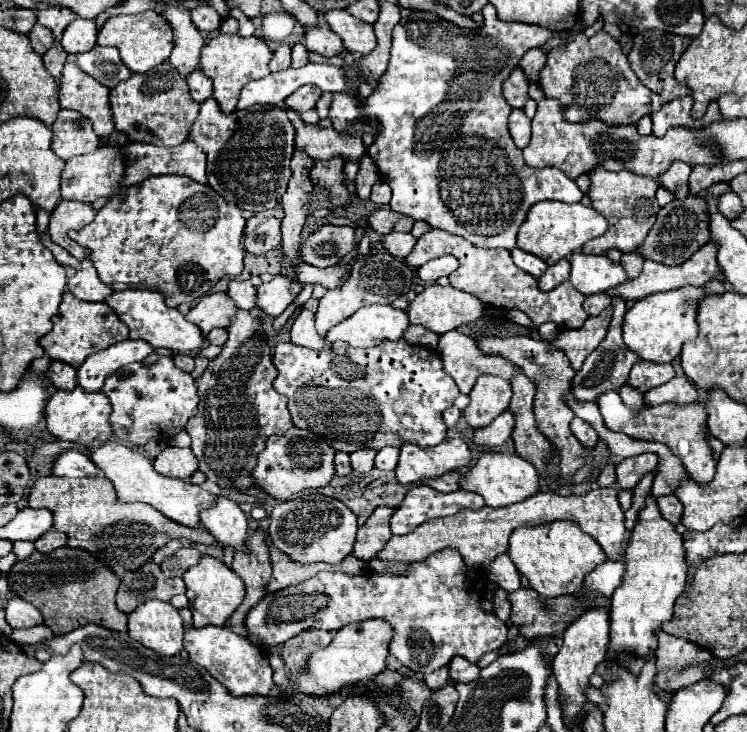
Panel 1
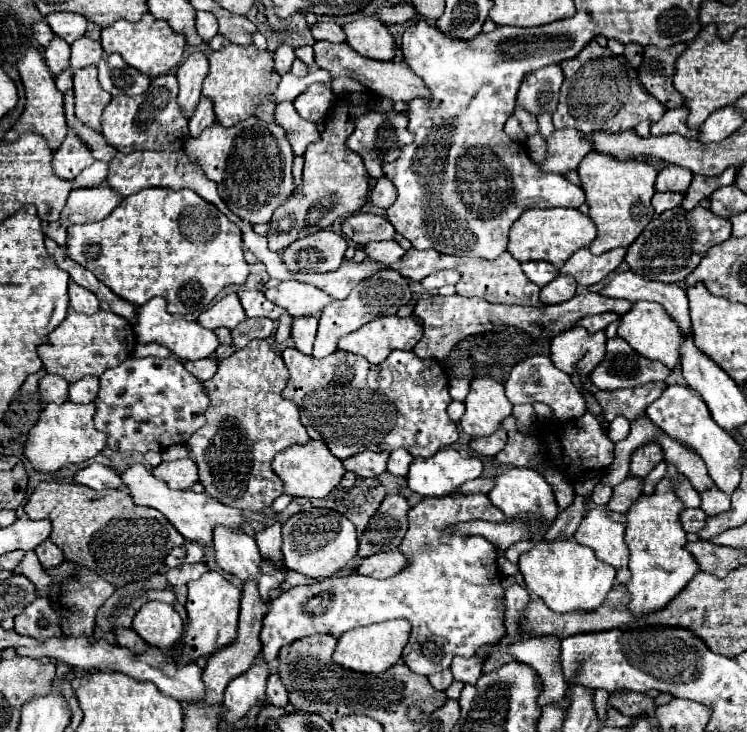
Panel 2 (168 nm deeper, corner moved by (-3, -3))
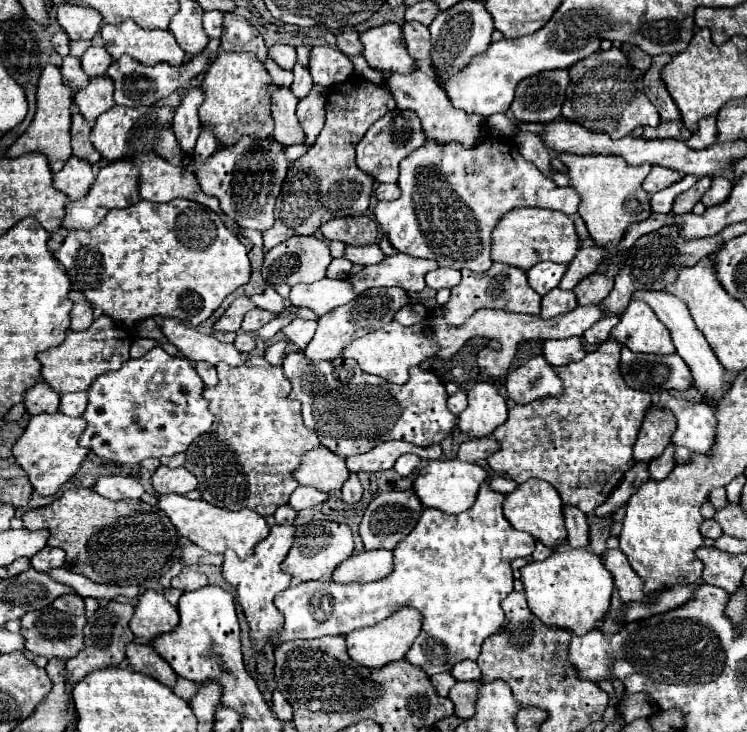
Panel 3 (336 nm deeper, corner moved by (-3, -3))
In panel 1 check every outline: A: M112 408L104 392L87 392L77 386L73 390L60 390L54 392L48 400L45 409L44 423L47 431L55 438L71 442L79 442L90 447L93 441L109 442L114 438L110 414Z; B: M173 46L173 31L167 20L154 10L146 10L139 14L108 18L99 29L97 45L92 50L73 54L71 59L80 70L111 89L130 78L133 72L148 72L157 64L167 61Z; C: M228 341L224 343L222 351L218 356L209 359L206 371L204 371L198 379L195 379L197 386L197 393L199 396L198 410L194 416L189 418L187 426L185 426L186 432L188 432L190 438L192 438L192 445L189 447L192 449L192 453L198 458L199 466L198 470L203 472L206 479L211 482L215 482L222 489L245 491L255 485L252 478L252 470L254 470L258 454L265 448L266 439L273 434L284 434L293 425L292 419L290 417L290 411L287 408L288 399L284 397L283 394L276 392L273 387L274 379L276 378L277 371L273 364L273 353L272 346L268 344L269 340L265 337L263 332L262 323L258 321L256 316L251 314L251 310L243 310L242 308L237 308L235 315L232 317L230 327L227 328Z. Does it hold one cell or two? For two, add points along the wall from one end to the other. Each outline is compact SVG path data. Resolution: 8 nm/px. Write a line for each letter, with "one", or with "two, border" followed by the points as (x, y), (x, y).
A: one
B: two, border (97, 45), (112, 45), (118, 51), (121, 61), (132, 72)
C: one

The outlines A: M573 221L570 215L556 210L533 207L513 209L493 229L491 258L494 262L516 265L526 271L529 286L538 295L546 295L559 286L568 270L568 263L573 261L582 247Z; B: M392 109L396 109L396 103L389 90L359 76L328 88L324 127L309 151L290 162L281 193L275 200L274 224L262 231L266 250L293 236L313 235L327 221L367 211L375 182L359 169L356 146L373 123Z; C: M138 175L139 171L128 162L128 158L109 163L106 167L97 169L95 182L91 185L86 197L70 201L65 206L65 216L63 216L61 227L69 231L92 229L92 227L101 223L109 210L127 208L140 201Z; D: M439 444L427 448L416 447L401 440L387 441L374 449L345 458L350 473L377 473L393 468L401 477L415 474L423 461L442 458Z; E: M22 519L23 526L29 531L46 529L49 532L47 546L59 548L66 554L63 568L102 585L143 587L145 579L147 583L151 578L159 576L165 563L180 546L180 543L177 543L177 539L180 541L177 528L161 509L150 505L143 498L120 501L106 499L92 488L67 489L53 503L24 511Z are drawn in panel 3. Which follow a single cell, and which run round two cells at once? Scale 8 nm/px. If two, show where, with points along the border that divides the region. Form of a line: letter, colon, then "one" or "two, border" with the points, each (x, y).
A: two, border (567, 264), (551, 260), (541, 261), (531, 266), (526, 272)
B: one
C: one
D: two, border (422, 461), (414, 453), (401, 454), (394, 462), (393, 467)
E: one

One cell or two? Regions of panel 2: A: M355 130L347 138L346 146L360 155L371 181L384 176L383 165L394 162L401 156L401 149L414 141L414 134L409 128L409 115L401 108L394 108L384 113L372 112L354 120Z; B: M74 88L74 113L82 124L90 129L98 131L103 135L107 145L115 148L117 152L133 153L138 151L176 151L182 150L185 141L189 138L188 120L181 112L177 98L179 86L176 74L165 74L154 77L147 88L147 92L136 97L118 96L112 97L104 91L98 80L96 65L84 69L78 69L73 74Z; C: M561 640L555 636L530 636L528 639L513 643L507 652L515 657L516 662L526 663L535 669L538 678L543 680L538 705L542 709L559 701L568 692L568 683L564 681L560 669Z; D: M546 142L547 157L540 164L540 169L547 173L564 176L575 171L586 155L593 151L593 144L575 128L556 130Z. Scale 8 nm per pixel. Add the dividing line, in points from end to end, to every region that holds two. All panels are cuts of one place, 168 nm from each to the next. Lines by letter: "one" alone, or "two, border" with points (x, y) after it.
A: one
B: two, border (112, 97), (101, 113), (100, 131)
C: one
D: one

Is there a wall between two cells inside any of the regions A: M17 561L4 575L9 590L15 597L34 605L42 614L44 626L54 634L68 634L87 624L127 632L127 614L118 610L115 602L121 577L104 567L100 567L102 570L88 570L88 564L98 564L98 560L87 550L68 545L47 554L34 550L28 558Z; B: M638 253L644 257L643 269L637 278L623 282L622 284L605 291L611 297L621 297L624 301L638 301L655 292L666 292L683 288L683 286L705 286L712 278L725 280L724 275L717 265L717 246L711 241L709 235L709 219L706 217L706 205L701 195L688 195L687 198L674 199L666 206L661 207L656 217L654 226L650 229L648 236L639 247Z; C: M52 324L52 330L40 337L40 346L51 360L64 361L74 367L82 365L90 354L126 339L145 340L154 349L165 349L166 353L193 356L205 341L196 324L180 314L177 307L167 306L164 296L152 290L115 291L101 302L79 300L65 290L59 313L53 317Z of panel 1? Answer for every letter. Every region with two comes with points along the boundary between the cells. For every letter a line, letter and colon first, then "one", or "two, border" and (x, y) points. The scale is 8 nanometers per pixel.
A: one
B: two, border (710, 241), (704, 243), (688, 259), (675, 265), (667, 265), (650, 257), (644, 259)
C: two, border (105, 301), (127, 327), (129, 338)

